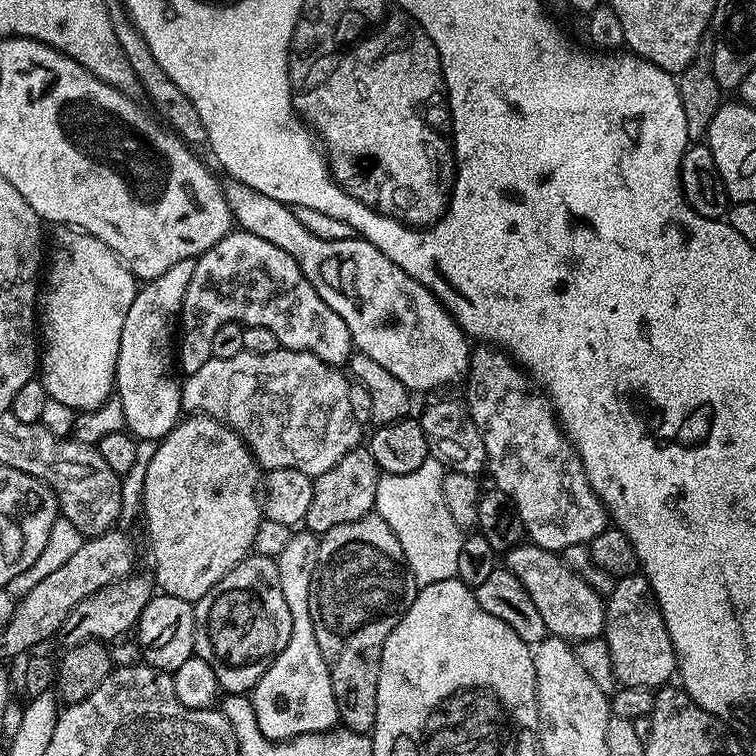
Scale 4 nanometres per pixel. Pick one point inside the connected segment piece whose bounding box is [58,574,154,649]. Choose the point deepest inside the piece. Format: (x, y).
(115, 609)

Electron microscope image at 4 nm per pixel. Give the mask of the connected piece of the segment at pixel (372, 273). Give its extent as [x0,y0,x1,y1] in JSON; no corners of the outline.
[223,179,470,394]

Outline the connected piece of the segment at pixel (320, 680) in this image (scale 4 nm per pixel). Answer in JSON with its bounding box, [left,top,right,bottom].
[250,530,340,742]

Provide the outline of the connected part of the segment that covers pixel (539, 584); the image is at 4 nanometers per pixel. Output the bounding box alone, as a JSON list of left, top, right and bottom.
[506,542,605,642]

